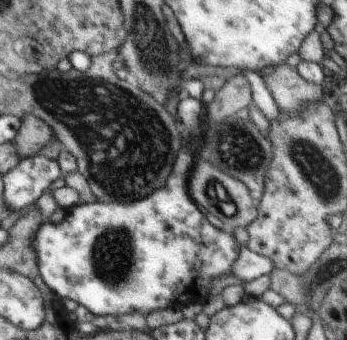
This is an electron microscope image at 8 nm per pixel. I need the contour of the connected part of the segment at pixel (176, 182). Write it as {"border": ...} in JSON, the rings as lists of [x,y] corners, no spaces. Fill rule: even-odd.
{"border":[[[186,95],[176,107],[178,122],[185,135],[180,150],[176,154],[168,184],[156,190],[148,198],[129,203],[103,203],[92,201],[65,210],[61,222],[42,221],[31,236],[31,250],[36,254],[38,270],[46,286],[59,298],[75,300],[82,304],[92,316],[122,317],[130,312],[144,314],[144,318],[156,310],[166,310],[169,306],[186,305],[208,298],[212,282],[220,276],[233,274],[233,266],[241,254],[241,246],[230,230],[214,228],[204,214],[194,208],[188,194],[188,178],[194,164],[194,148],[200,142],[201,102]]]}

